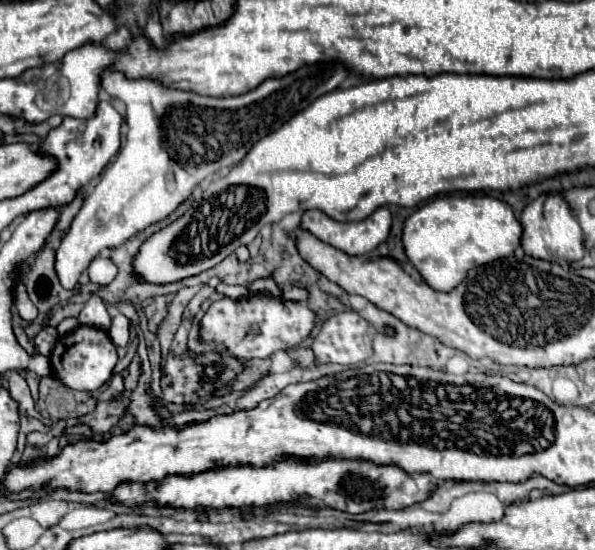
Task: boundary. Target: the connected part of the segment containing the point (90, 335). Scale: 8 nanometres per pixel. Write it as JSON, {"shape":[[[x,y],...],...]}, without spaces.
{"shape":[[[77,326],[73,332],[57,340],[55,348],[49,354],[53,378],[73,390],[97,390],[109,382],[118,361],[117,348],[111,342],[109,334],[95,326]]]}

